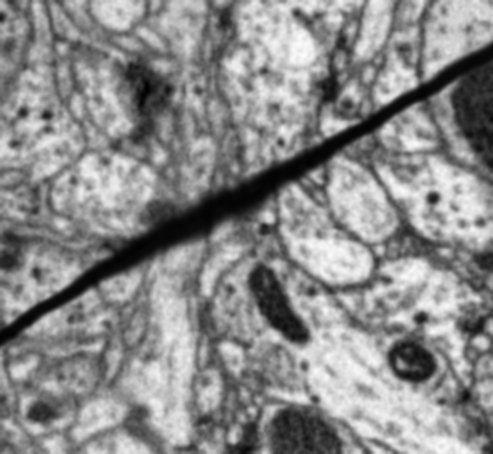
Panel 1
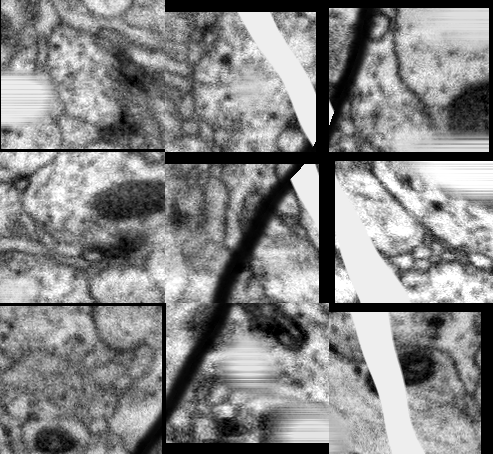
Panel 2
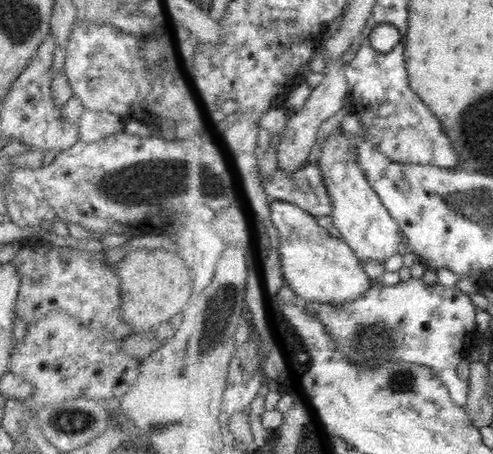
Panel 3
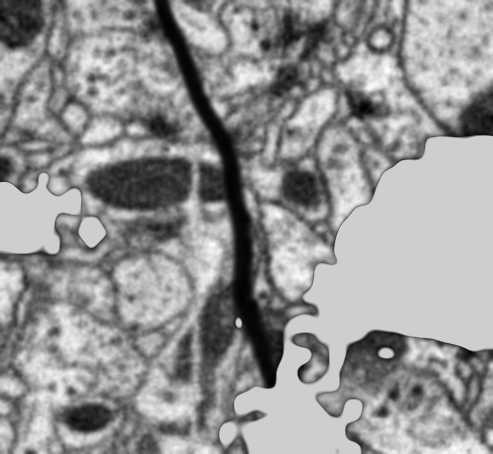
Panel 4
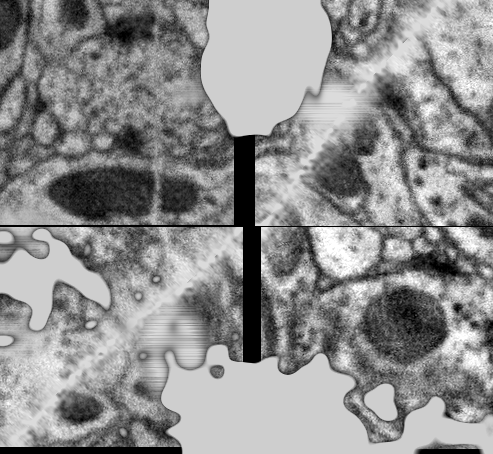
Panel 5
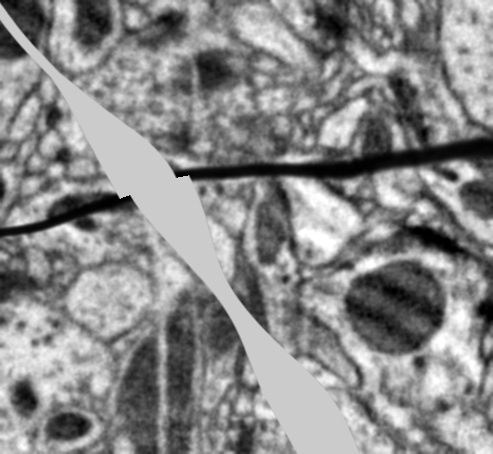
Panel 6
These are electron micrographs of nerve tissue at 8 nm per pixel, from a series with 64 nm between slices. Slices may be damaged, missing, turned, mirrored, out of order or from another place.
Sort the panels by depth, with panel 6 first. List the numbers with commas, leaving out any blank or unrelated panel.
6, 5, 4, 3, 2, 1

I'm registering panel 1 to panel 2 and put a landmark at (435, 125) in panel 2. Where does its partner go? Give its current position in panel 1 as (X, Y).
(442, 116)

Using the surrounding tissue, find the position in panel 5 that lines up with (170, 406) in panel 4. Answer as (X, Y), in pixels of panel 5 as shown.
(151, 400)

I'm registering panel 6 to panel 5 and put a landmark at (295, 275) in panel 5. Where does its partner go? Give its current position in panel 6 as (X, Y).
(276, 265)

